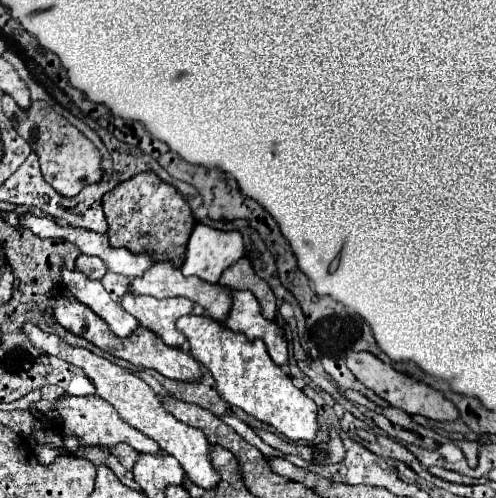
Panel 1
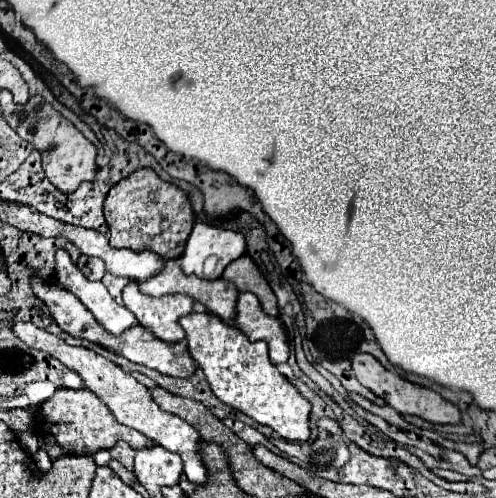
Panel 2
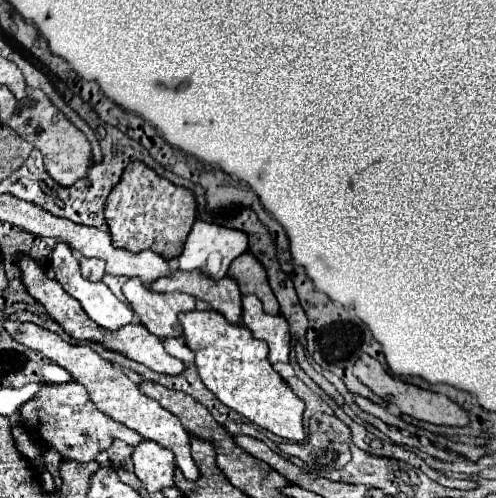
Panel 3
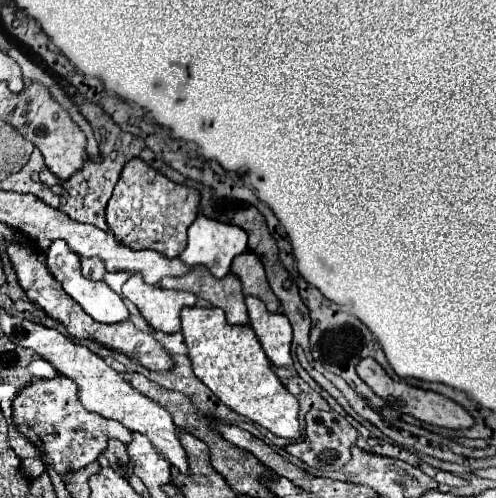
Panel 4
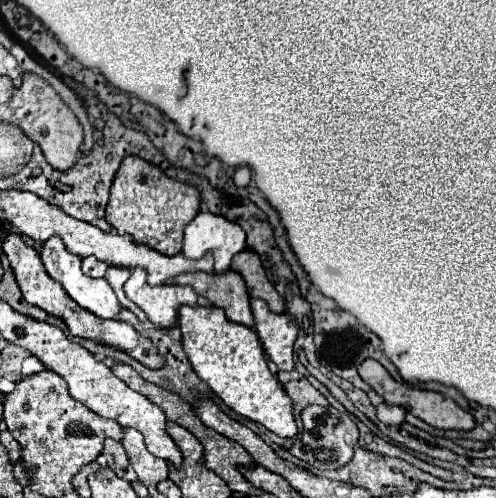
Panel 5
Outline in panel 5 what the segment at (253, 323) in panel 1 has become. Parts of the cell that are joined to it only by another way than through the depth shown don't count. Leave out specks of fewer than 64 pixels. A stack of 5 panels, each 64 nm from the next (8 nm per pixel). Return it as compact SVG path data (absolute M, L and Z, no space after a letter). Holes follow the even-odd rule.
M252 300L256 332L264 350L280 370L294 370L294 342L298 338L298 320L288 314L276 314L264 300Z

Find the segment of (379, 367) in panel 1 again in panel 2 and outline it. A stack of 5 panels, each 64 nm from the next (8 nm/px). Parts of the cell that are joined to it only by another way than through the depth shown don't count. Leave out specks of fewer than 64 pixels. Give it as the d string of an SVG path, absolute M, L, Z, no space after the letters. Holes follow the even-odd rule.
M356 354L354 360L352 360L352 372L354 372L354 376L358 378L358 382L360 382L362 386L370 388L376 396L384 398L386 404L390 404L390 406L392 406L396 412L400 412L400 414L414 414L414 416L418 416L418 418L422 418L422 420L428 420L428 422L432 422L432 424L458 424L458 422L462 422L460 410L458 410L452 402L444 400L444 398L442 398L438 392L434 392L434 390L416 386L416 384L408 382L408 380L402 380L398 374L388 372L388 370L386 370L374 356L370 356L370 354Z

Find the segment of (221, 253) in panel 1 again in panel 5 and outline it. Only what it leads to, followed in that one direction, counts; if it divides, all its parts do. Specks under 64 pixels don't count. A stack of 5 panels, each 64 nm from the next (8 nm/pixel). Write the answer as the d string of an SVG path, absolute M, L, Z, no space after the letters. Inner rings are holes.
M200 212L184 230L182 252L188 258L200 258L208 250L214 254L214 270L224 272L230 268L234 254L246 248L246 234L224 216L212 212Z

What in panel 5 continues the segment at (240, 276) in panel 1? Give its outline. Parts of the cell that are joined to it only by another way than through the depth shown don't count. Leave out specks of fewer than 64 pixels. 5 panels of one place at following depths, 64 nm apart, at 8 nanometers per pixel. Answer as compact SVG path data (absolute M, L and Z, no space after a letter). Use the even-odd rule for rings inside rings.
M242 250L240 254L236 254L232 258L230 268L242 274L242 278L246 280L246 286L248 286L248 294L252 298L266 300L272 312L284 312L284 298L276 292L276 288L266 278L266 272L264 272L262 262L256 252Z

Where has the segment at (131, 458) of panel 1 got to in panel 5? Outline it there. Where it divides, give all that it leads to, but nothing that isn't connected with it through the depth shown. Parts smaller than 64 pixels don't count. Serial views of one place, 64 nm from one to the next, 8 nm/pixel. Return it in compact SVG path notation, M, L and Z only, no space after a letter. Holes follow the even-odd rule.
M106 438L106 440L104 440L102 456L106 458L108 468L110 468L116 476L120 476L120 478L124 478L124 480L128 480L128 482L136 482L136 480L138 480L138 478L136 478L136 472L132 470L130 460L128 460L128 456L126 456L126 452L124 452L124 448L122 448L120 442Z

